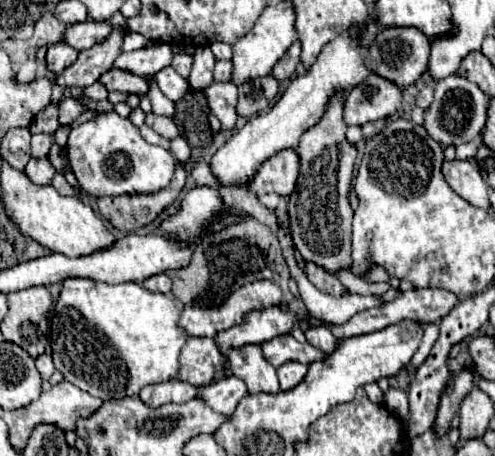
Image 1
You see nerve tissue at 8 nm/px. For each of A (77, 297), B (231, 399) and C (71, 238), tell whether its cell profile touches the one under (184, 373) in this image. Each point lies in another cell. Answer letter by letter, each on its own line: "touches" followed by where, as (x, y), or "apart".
A: touches (178, 358)
B: touches (212, 381)
C: apart

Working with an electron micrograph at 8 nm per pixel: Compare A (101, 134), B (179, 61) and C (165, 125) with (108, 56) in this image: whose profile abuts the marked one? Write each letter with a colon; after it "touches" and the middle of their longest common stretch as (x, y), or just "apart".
A: apart
B: apart
C: apart

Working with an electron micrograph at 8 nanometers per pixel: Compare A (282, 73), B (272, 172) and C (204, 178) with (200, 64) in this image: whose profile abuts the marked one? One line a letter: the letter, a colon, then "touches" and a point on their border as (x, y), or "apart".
A: apart
B: apart
C: apart

